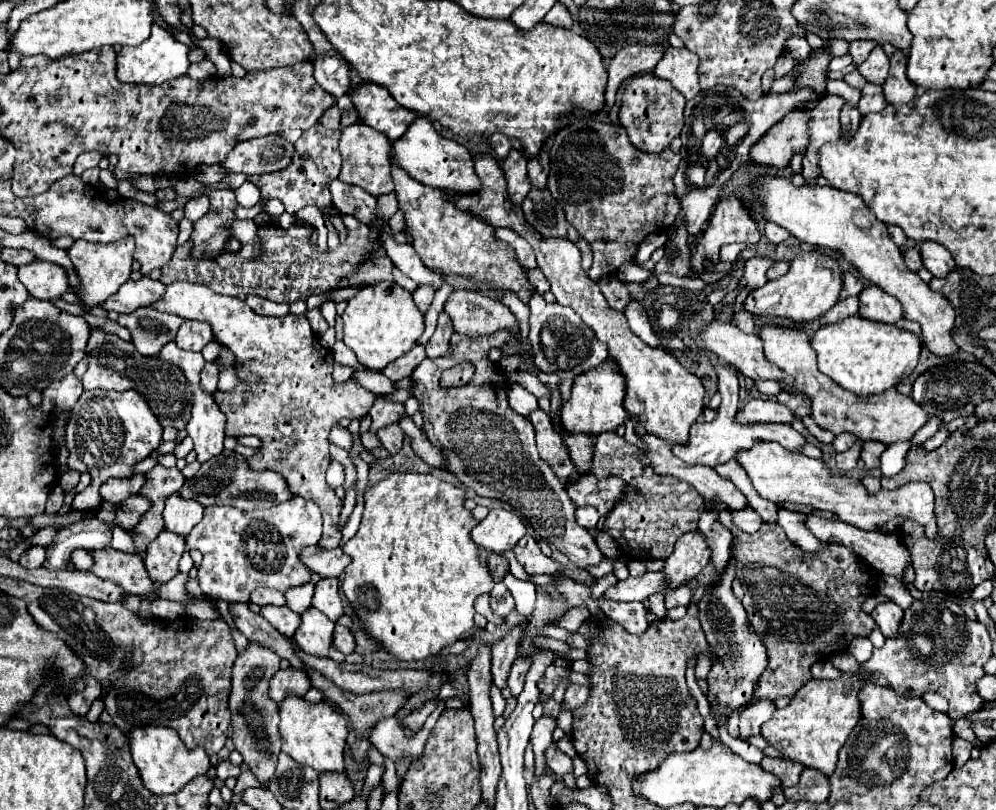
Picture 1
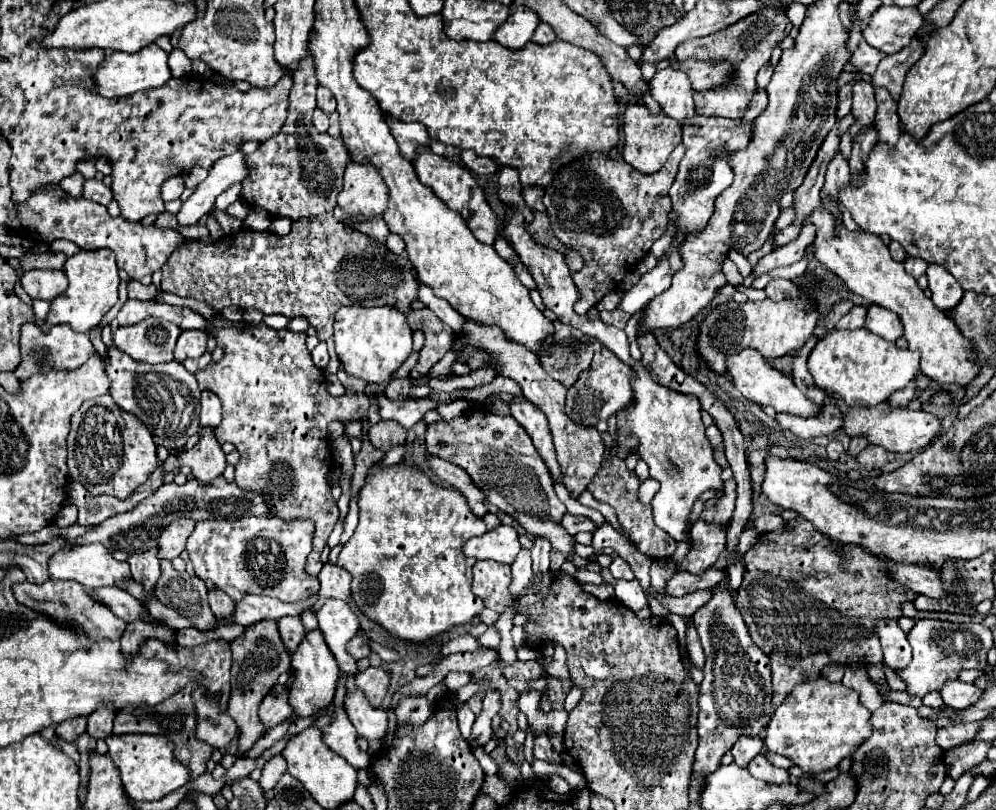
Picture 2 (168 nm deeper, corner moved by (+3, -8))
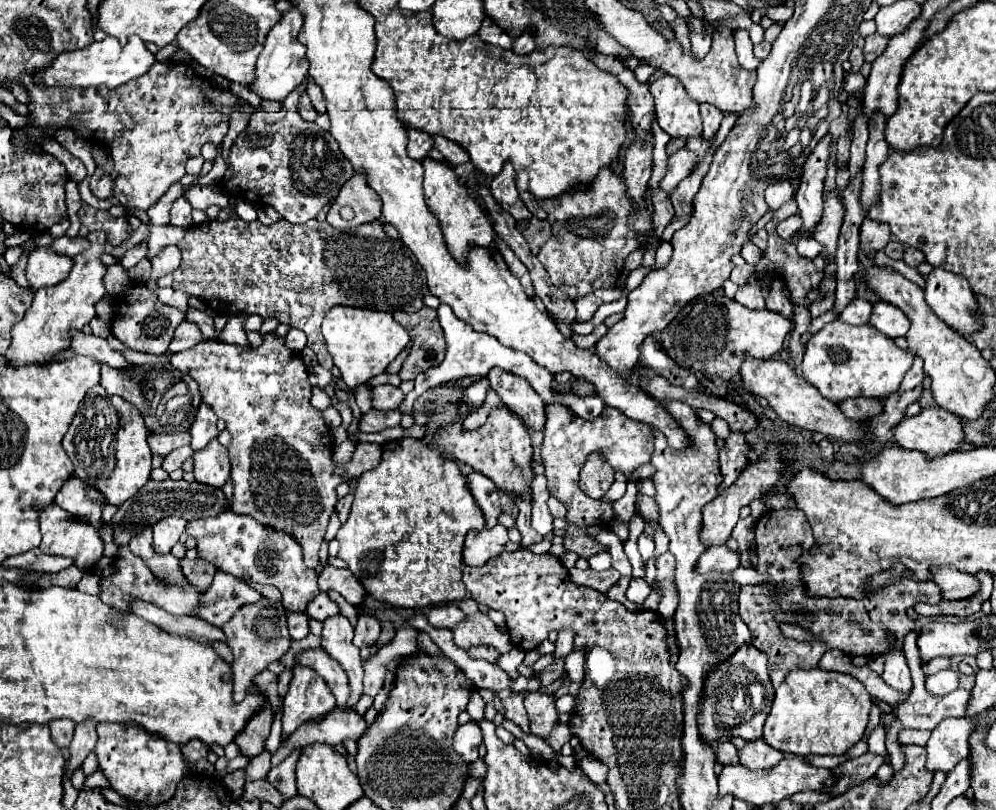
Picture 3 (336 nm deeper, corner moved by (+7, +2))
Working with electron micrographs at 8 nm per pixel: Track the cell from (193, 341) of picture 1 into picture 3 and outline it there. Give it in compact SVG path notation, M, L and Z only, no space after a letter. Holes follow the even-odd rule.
M184 320L176 332L174 332L174 338L170 342L170 352L176 354L176 352L182 352L182 350L188 350L192 346L196 346L198 342L202 342L202 334L198 330L198 326L194 326L194 322L188 322Z

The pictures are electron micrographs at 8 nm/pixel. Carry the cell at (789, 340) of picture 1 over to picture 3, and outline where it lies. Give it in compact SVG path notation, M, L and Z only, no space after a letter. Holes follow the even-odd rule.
M942 408L922 410L894 428L894 440L906 450L920 450L928 460L956 452L964 442L962 420Z

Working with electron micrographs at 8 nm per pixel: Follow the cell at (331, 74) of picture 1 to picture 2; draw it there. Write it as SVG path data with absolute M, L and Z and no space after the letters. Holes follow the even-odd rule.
M318 86L316 100L318 100L318 108L322 108L326 114L332 114L336 110L336 98L334 98L334 94L328 88Z

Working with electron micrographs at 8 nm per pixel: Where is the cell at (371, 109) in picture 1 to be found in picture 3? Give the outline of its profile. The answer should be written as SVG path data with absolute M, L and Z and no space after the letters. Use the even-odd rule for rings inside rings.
M408 130L408 156L414 160L424 160L428 156L428 152L432 150L432 136L430 134L422 134L422 130Z

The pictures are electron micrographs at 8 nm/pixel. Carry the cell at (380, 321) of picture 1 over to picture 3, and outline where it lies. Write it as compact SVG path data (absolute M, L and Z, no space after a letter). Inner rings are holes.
M334 306L324 322L322 336L326 342L326 350L330 352L334 364L342 372L342 380L348 388L356 388L366 384L372 376L378 376L386 370L386 366L408 346L408 332L392 318L392 314L366 310L366 308L350 308L350 306Z

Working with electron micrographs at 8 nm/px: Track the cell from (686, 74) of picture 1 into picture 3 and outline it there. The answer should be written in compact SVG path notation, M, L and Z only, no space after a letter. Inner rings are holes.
M670 74L660 76L650 84L650 94L656 104L656 120L666 134L684 140L702 134L698 104L686 94L678 78Z

